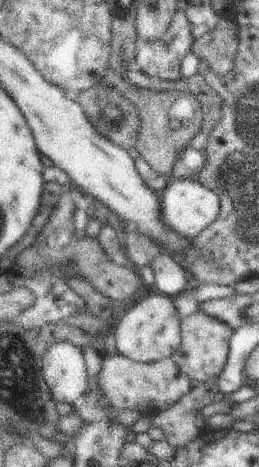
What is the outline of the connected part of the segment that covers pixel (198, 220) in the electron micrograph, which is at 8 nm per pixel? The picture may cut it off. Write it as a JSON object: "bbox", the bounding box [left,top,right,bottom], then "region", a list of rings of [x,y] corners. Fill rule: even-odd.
{"bbox":[163,177,223,238],"region":[[[196,177],[187,178],[170,184],[169,189],[163,193],[164,216],[174,230],[188,238],[199,237],[206,229],[209,229],[219,219],[223,211],[223,199],[221,194],[211,189]]]}

